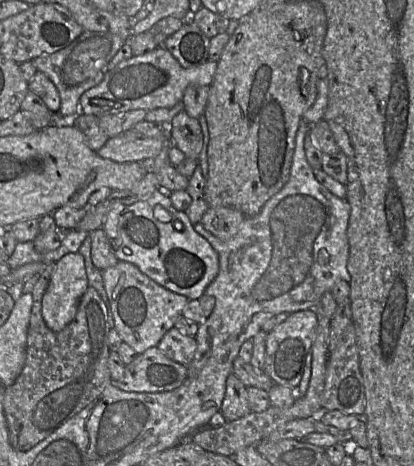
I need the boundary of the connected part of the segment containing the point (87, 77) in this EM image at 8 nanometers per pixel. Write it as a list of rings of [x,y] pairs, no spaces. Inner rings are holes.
[[[85,30],[63,49],[51,54],[42,54],[31,60],[36,70],[46,74],[57,88],[61,99],[59,109],[61,120],[70,121],[80,113],[81,95],[103,80],[105,74],[110,70],[110,61],[127,39],[110,32]]]

